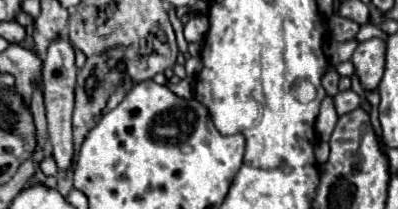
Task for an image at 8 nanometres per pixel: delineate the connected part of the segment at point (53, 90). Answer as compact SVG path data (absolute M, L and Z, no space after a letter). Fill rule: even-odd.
M55 39L49 49L47 57L43 61L43 93L45 93L45 109L47 109L47 131L49 131L49 143L51 153L59 169L67 169L73 159L73 141L71 141L71 113L73 113L73 89L75 89L75 51L71 43Z

